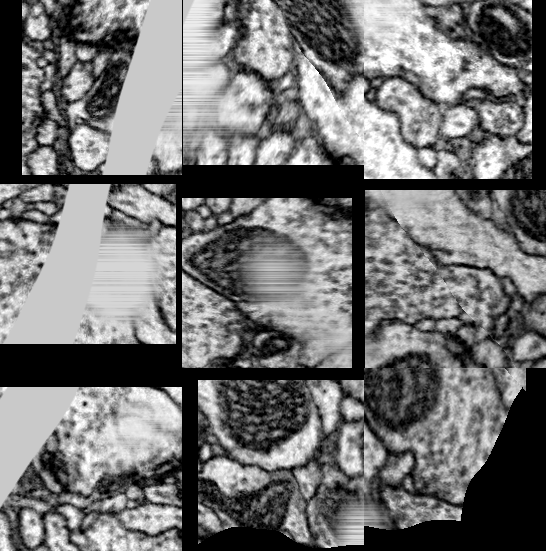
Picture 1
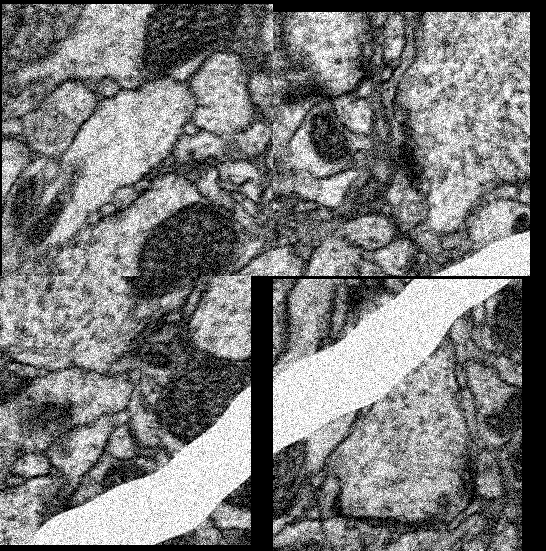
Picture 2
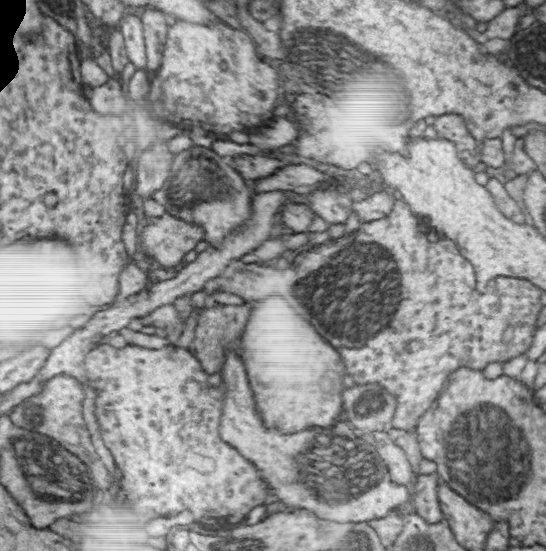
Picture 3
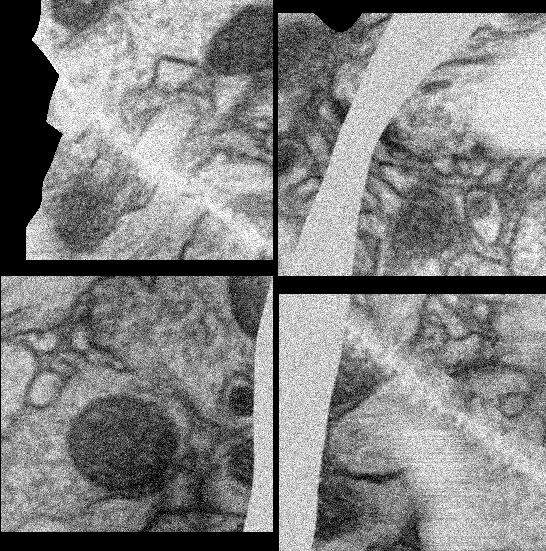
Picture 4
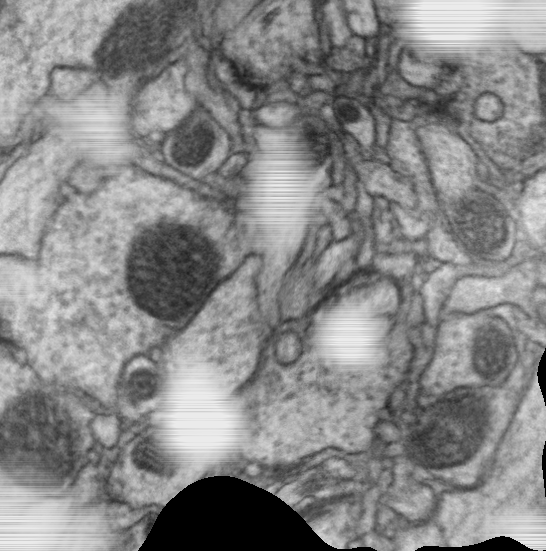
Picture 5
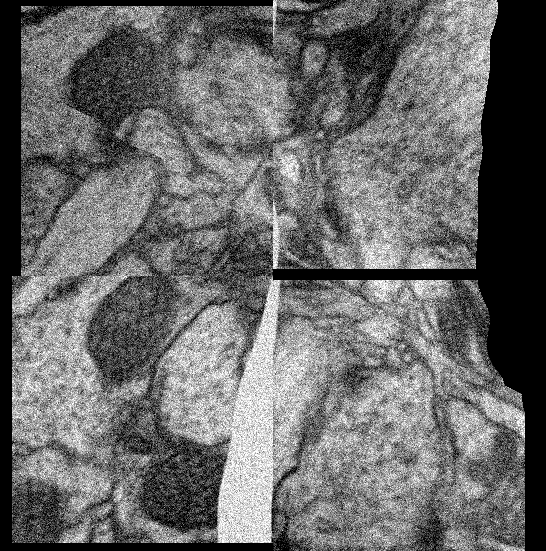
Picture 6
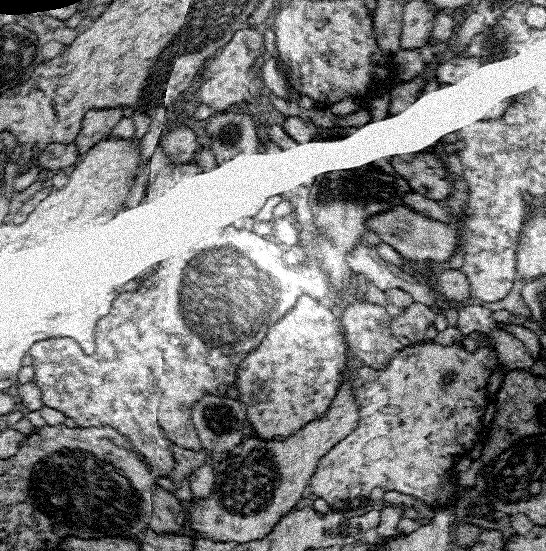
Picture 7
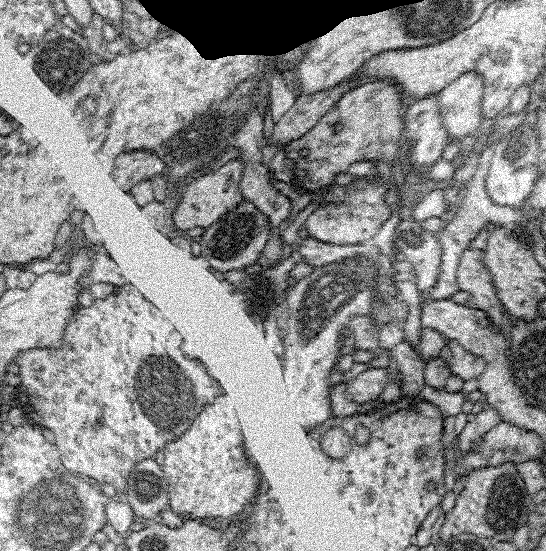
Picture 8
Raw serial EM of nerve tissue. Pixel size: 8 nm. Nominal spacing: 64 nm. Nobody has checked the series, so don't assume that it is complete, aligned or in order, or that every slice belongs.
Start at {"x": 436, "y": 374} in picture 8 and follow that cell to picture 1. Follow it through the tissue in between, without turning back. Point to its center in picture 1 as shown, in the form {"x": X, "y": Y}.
{"x": 42, "y": 163}

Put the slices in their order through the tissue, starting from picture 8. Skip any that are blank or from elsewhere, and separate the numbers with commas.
8, 5, 4, 7, 3, 1, 6, 2

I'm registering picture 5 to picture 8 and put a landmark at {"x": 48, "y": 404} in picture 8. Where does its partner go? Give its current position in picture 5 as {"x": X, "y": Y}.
{"x": 16, "y": 314}

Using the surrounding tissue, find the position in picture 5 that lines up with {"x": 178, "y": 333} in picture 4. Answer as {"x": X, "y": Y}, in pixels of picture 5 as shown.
{"x": 67, "y": 320}

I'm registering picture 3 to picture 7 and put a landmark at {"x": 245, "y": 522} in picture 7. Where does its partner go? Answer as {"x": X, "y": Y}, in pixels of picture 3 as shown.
{"x": 357, "y": 502}

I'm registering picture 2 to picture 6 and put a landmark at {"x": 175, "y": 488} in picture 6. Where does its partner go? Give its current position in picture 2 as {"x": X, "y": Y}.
{"x": 193, "y": 406}

